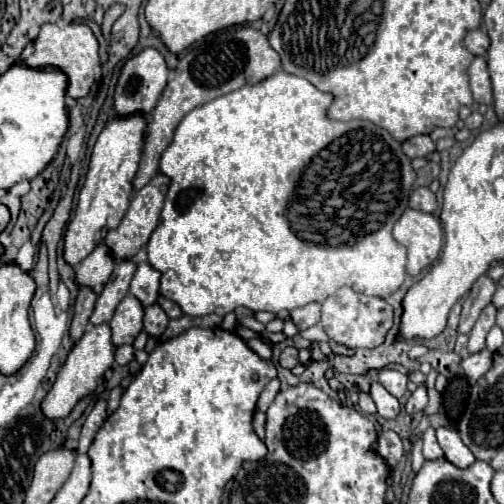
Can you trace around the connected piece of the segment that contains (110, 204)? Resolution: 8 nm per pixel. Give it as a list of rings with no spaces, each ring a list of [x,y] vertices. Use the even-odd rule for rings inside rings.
[[[132,114],[128,118],[114,118],[98,136],[92,150],[86,180],[80,188],[78,206],[74,218],[70,220],[64,234],[64,260],[76,268],[98,244],[102,244],[108,230],[114,230],[124,218],[130,198],[132,198],[132,178],[138,170],[142,144],[144,144],[146,120],[142,114]]]

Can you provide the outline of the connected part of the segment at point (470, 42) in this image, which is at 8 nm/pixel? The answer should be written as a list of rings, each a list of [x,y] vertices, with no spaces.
[[[470,30],[464,38],[464,44],[466,48],[476,54],[476,56],[484,56],[488,52],[488,46],[490,46],[490,40],[488,36],[482,32],[482,30]]]

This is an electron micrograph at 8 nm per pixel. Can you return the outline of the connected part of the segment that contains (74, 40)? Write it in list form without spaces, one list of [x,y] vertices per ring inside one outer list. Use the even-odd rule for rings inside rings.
[[[44,24],[40,28],[38,38],[34,40],[34,52],[24,58],[24,66],[28,68],[60,68],[68,76],[68,88],[66,96],[70,98],[82,98],[90,92],[90,86],[94,82],[94,68],[100,60],[98,54],[98,40],[94,38],[92,30],[86,24]]]

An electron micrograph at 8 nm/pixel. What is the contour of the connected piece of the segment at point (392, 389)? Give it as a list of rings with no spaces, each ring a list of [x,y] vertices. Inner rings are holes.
[[[384,368],[384,370],[380,370],[380,374],[378,374],[378,382],[380,382],[392,396],[402,398],[404,392],[406,392],[406,382],[408,382],[408,378],[406,378],[404,374],[400,374],[398,370],[388,370],[388,368]]]

